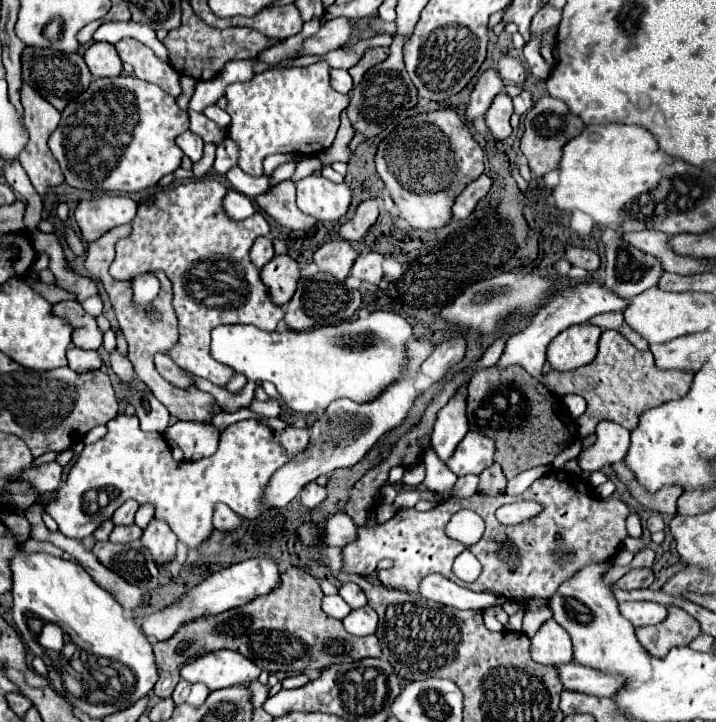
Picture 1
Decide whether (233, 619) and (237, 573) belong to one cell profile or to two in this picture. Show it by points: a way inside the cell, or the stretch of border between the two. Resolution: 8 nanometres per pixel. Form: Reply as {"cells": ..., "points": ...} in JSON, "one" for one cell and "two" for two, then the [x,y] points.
{"cells":"two","points":[[206,619],[219,616],[222,612],[227,612],[232,610],[232,608],[244,607],[248,602],[252,602],[252,600],[263,595]]}

